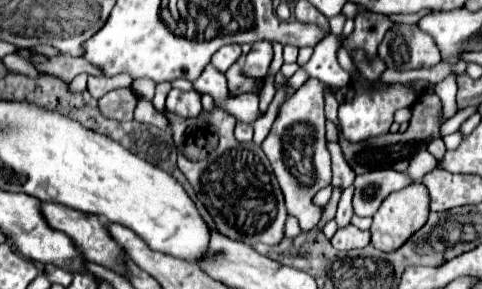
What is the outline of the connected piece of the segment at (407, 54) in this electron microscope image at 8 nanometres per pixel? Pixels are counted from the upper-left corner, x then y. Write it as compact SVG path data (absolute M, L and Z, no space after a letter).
M400 25L390 29L384 35L378 53L386 65L394 69L432 67L442 59L434 39L418 29L418 25Z

